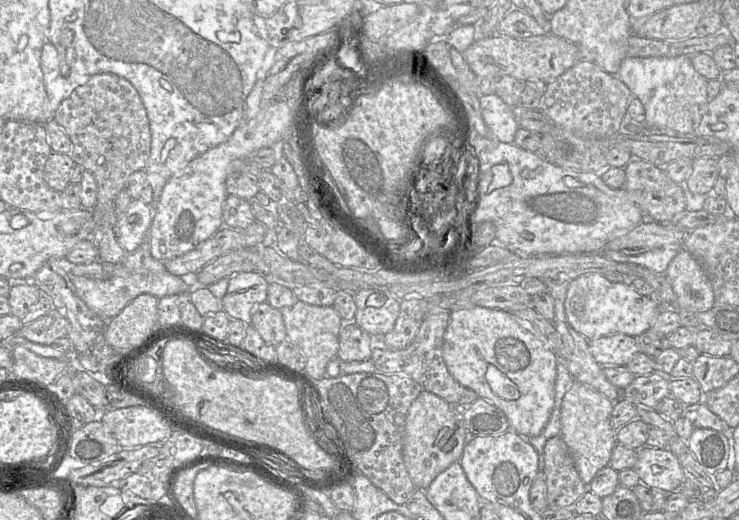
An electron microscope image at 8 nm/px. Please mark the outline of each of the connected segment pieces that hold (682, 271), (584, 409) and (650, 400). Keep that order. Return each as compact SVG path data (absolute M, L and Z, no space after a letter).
M681 248L672 259L665 272L676 295L679 312L706 312L715 305L710 281L701 264L685 249Z
M583 383L571 385L562 399L560 422L562 436L573 458L581 480L589 485L596 473L609 465L612 451L617 444L616 432L610 425L614 402Z
M653 372L635 376L633 381L621 391L621 397L637 407L656 409L662 399L670 395L670 375Z

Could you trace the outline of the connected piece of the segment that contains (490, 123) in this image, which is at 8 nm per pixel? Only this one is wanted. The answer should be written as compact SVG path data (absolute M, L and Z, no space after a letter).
M496 93L480 97L483 120L491 137L504 143L514 143L519 125L513 107L507 105Z

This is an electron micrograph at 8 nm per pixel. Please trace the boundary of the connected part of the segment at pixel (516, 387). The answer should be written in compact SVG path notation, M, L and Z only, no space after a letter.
M480 306L451 311L443 335L442 356L448 371L459 384L503 411L510 430L523 437L542 432L554 407L557 358L542 341L516 321L512 312Z

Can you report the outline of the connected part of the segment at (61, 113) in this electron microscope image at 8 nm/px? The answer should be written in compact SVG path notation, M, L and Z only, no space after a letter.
M100 73L75 88L54 111L53 119L72 143L71 159L95 178L97 204L92 209L91 241L98 246L104 215L111 210L128 177L143 170L147 164L151 133L146 110L138 92L128 80L111 73Z

